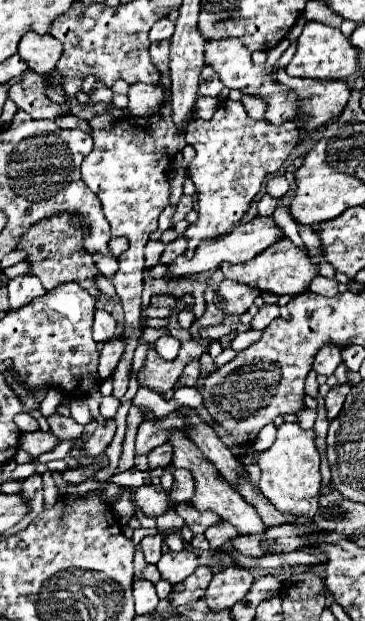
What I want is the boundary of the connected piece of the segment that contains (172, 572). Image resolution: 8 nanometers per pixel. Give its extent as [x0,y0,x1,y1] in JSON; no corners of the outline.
[157,547,199,583]

